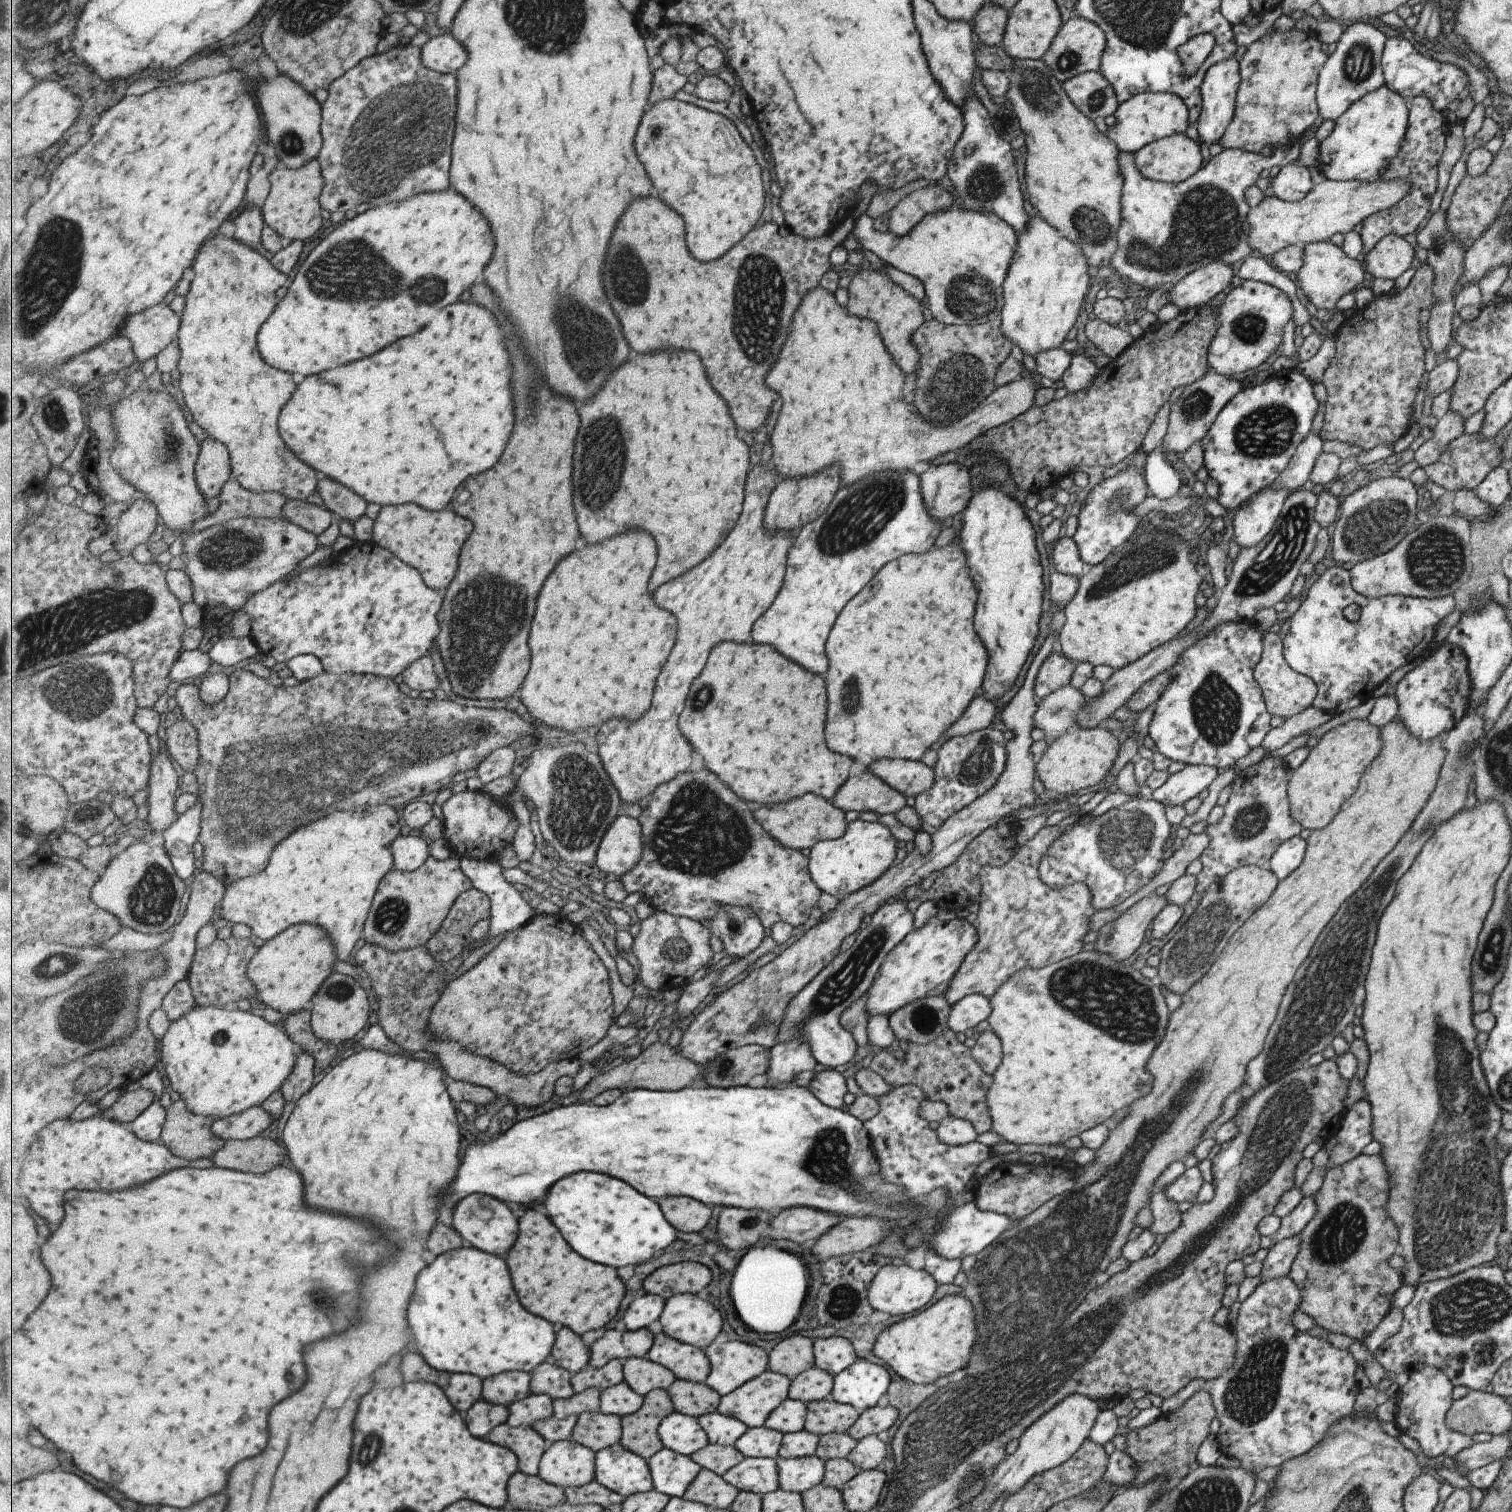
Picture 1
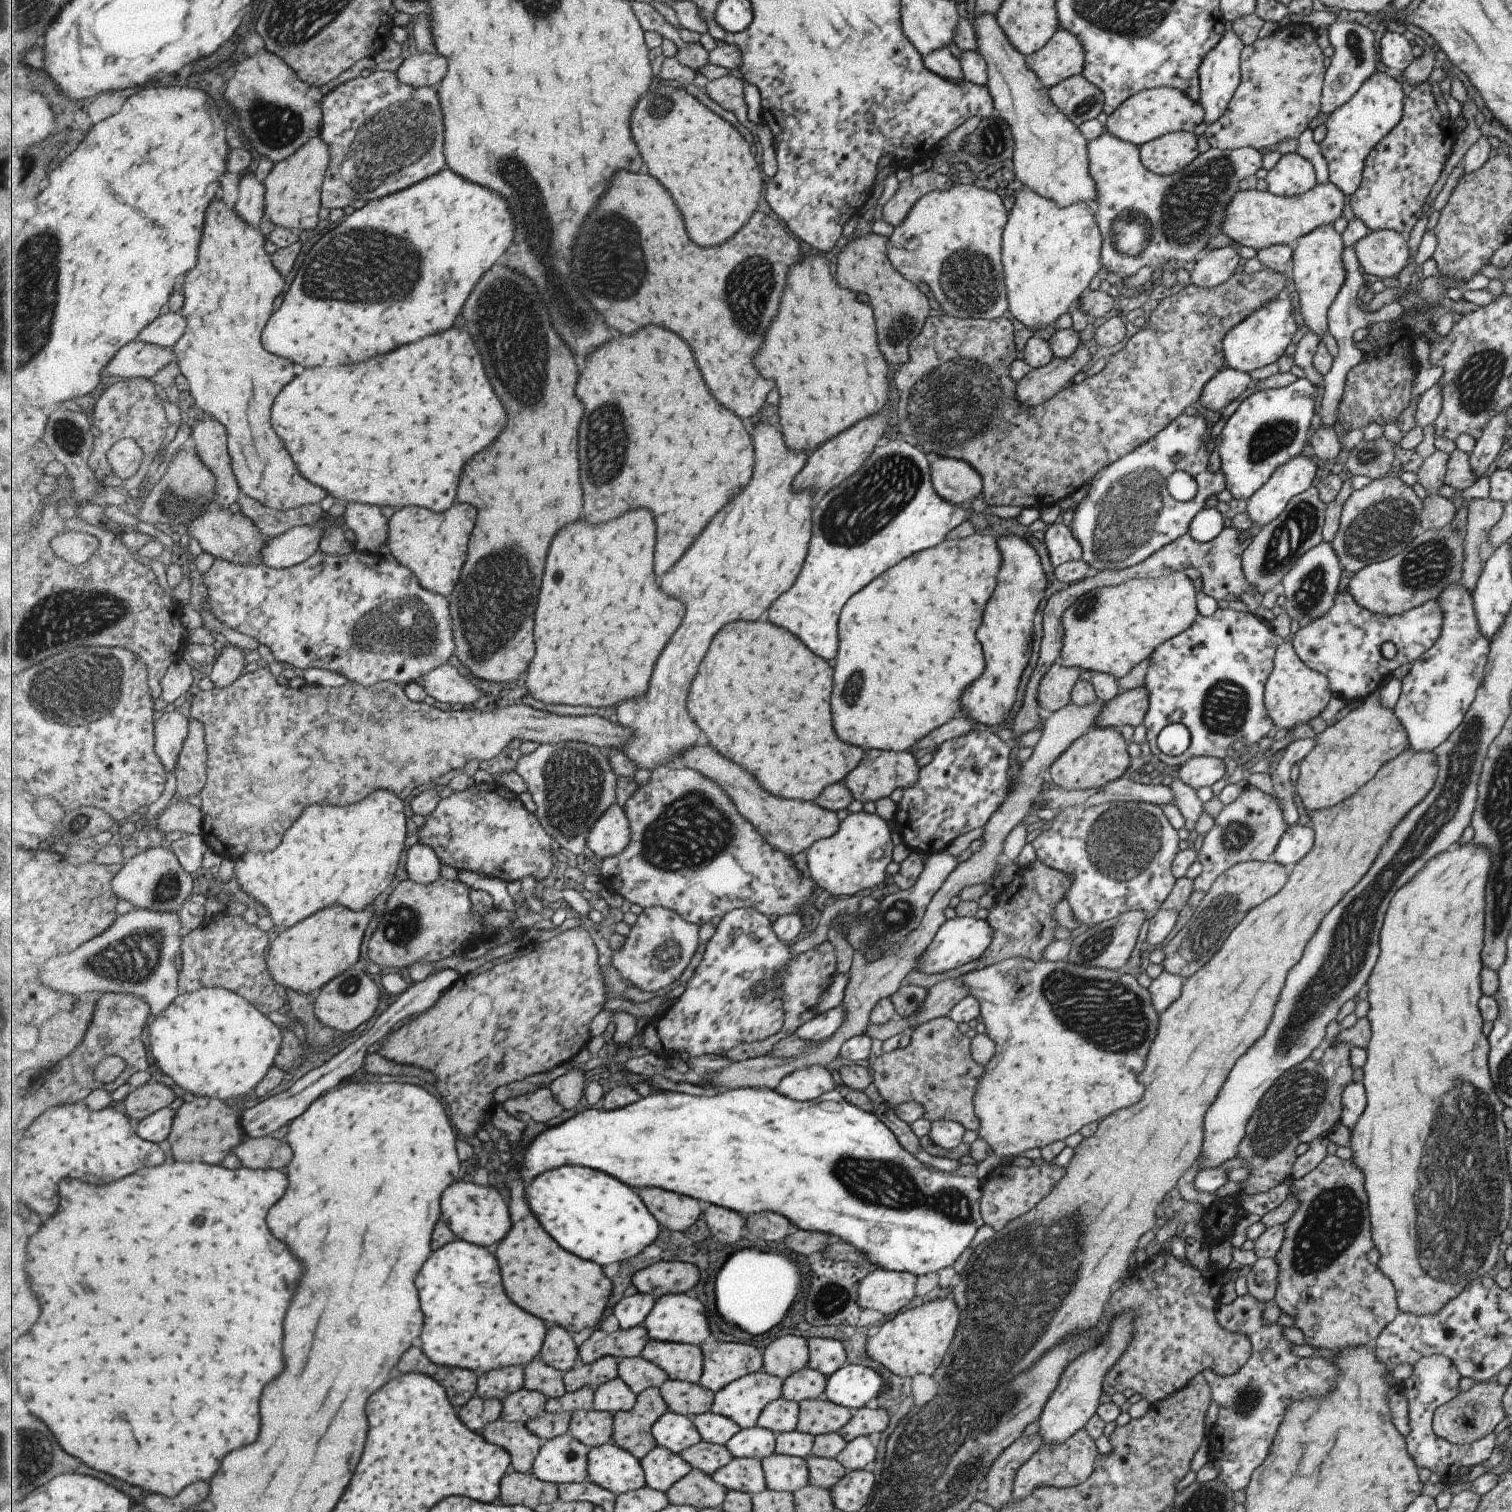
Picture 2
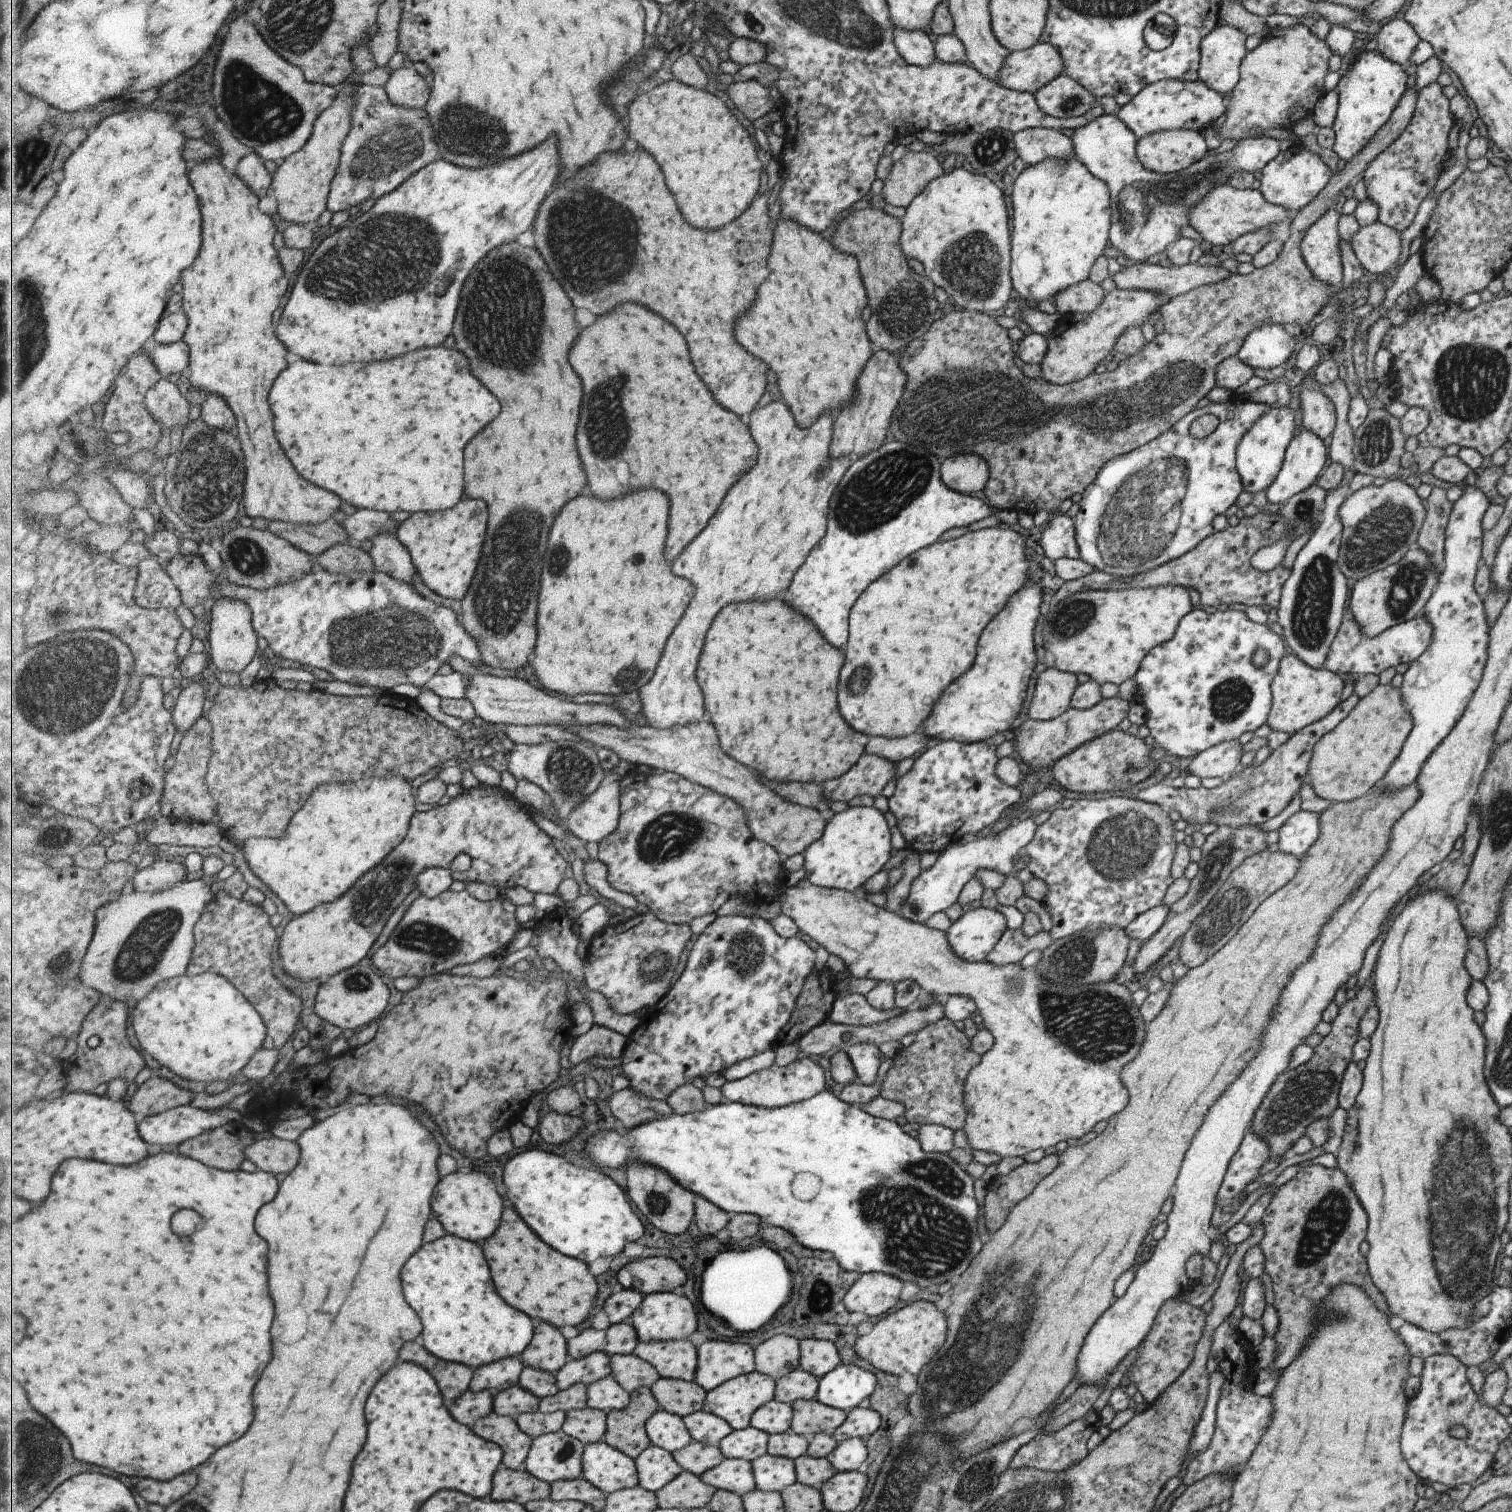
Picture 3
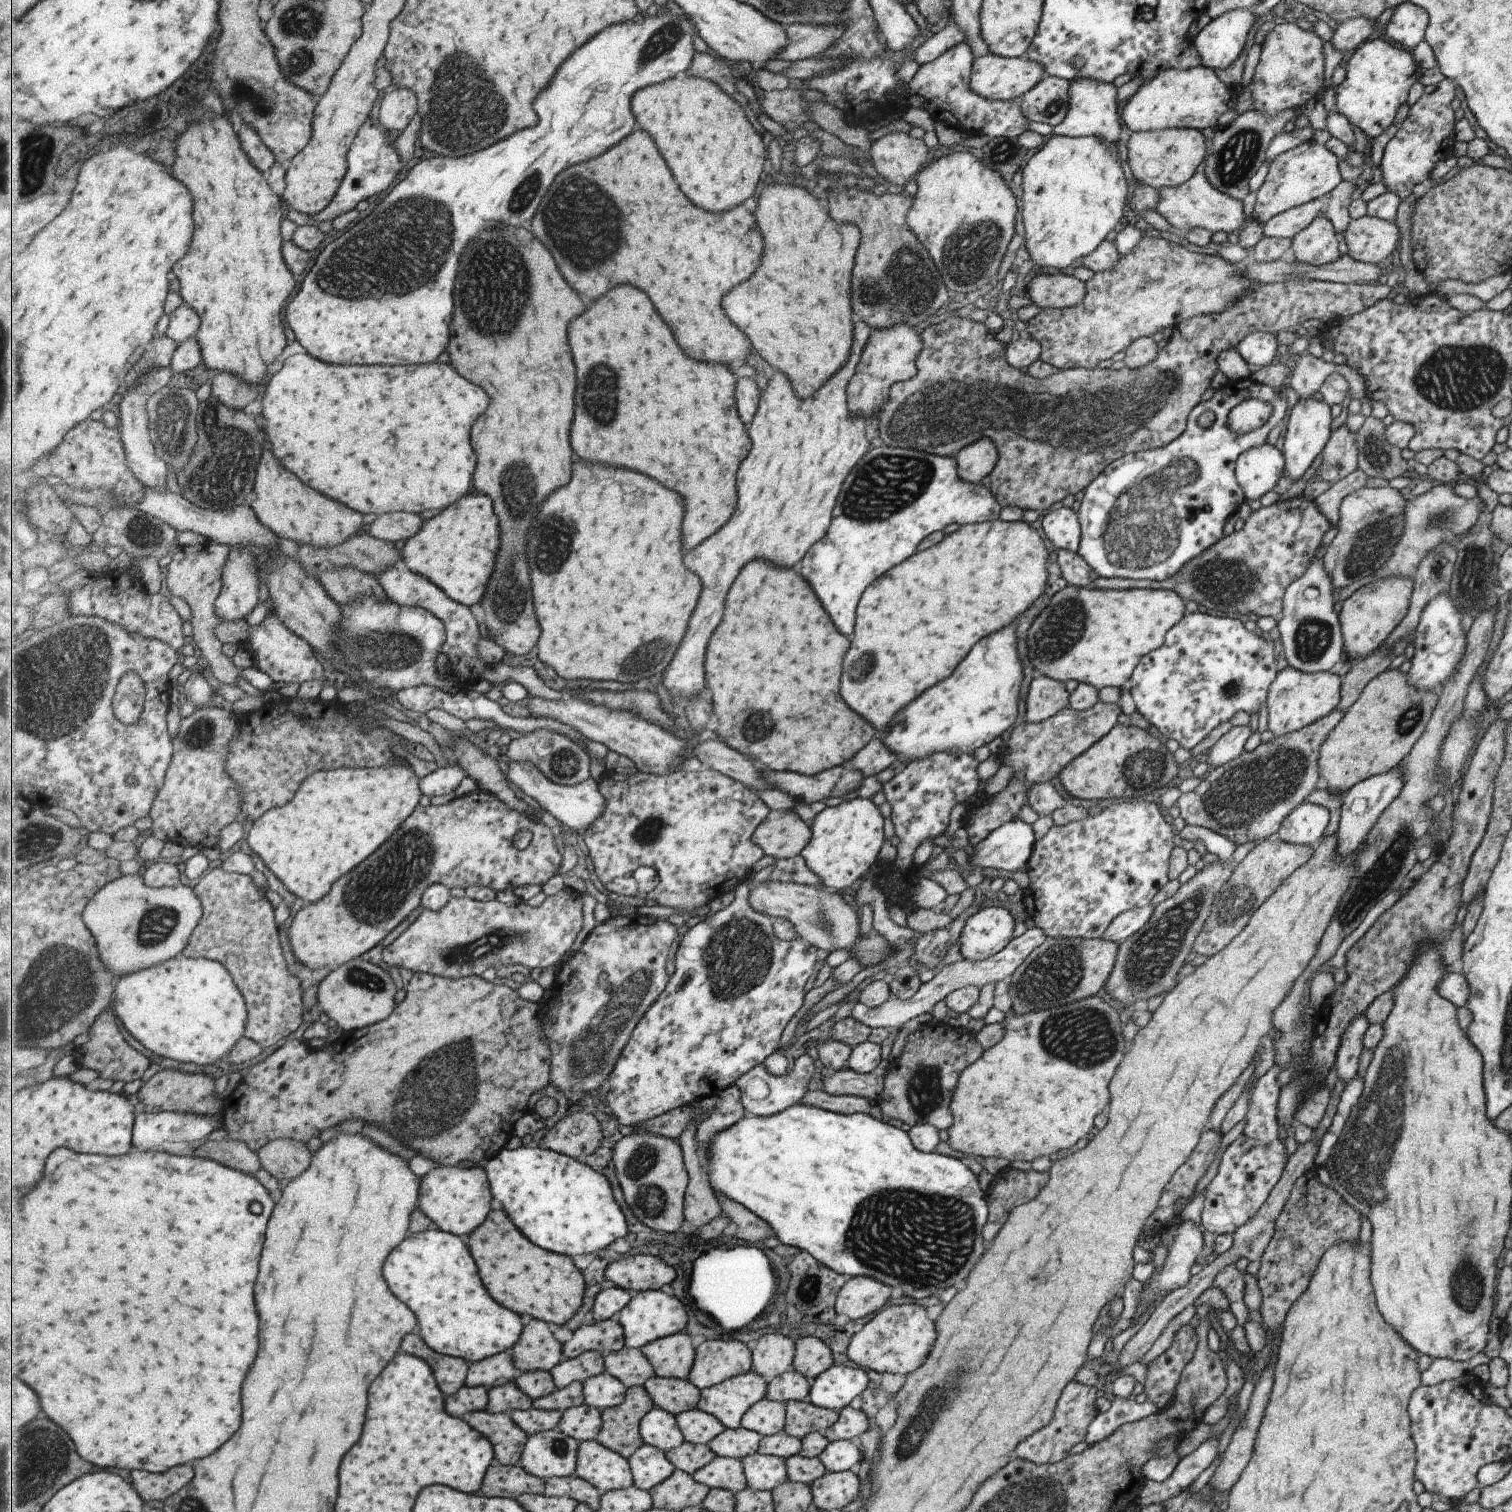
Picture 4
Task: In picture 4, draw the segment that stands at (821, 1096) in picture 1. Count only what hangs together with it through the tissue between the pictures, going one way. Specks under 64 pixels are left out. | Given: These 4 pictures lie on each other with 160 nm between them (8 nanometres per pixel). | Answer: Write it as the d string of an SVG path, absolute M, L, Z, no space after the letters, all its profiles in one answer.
M807 1053L798 1056L794 1061L792 1072L790 1074L786 1073L782 1077L770 1075L767 1063L756 1066L737 1082L747 1114L768 1117L795 1105L807 1090L807 1082L809 1082L812 1074L813 1064Z

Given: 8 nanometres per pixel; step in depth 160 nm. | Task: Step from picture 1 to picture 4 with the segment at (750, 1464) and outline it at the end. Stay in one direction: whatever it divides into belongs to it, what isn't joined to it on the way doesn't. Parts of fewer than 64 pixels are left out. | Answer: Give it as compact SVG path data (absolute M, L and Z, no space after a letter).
M716 1456L713 1462L692 1475L698 1483L711 1488L727 1489L735 1494L749 1488L742 1460L732 1457Z

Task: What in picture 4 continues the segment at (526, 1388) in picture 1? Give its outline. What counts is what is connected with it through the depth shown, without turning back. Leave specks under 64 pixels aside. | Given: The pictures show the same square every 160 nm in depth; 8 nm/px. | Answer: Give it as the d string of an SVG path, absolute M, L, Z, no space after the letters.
M503 1351L485 1360L471 1362L466 1384L491 1388L516 1380L518 1375L512 1352Z

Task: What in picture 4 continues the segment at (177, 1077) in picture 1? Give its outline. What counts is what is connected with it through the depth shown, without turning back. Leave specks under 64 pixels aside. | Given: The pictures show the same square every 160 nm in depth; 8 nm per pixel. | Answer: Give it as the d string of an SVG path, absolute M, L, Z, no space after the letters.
M180 954L176 958L167 960L165 963L160 963L155 967L128 973L127 975L115 979L116 988L112 1010L122 1021L124 1028L129 1032L129 1034L157 1055L178 1062L194 1063L199 1066L213 1065L221 1059L227 1059L231 1050L235 1047L235 1044L237 1044L237 1042L245 1035L245 1030L248 1024L247 1002L244 1000L244 994L240 992L240 988L233 979L232 974L229 973L229 970L217 960L208 959L207 957L187 958L187 956Z

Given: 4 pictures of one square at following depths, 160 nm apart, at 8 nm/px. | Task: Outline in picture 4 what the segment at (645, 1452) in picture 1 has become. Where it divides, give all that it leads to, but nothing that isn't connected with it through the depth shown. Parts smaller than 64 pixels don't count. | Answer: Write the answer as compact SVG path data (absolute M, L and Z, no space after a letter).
M645 1385L631 1387L623 1404L602 1411L604 1423L596 1439L628 1459L645 1444L640 1424L655 1407Z

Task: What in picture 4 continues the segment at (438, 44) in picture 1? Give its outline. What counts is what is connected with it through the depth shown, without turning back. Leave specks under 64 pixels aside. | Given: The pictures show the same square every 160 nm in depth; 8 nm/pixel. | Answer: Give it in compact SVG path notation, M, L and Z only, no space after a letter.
M396 87L381 97L378 120L384 129L397 137L411 124L418 113L418 98L412 89Z

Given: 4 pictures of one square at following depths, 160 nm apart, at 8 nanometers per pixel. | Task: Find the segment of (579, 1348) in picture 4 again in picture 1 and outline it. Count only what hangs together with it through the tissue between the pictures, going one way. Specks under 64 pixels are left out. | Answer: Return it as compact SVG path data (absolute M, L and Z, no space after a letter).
M648 1327L636 1331L608 1329L590 1347L590 1364L601 1368L610 1360L647 1357L656 1343L656 1335Z

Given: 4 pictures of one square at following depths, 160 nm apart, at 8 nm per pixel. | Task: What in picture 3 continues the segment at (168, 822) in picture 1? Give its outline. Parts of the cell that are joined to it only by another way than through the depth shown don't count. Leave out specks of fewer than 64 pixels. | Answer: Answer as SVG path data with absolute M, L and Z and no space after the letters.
M190 682L181 692L176 693L175 707L172 710L176 730L186 732L201 718L205 710L205 688L203 682Z

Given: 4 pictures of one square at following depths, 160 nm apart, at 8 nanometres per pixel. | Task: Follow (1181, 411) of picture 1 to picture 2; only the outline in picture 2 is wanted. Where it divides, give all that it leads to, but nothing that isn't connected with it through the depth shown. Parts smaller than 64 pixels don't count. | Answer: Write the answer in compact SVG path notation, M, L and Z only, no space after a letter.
M1223 366L1202 388L1199 402L1211 410L1224 409L1235 400L1253 381L1247 373Z

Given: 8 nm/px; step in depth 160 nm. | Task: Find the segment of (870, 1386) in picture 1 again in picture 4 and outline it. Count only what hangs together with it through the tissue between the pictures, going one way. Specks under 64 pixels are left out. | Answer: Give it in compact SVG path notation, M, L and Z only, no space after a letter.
M836 1366L821 1372L811 1380L807 1401L817 1407L840 1411L848 1406L855 1396L860 1396L869 1384L867 1374L859 1368Z

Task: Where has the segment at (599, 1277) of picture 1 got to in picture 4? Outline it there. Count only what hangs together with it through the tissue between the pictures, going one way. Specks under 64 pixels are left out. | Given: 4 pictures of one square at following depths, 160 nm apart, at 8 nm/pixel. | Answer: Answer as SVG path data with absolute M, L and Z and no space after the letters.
M503 1208L491 1211L488 1218L485 1219L485 1224L481 1224L481 1228L477 1228L469 1236L469 1248L473 1248L473 1258L477 1260L477 1264L481 1268L481 1278L485 1280L485 1288L489 1288L489 1294L499 1304L505 1304L505 1308L509 1308L517 1314L529 1314L529 1316L558 1325L571 1320L577 1314L577 1310L581 1308L586 1285L581 1270L573 1264L573 1260L569 1256L547 1252L547 1250L535 1246L533 1242L529 1242L521 1234L521 1230L511 1222L511 1218Z

